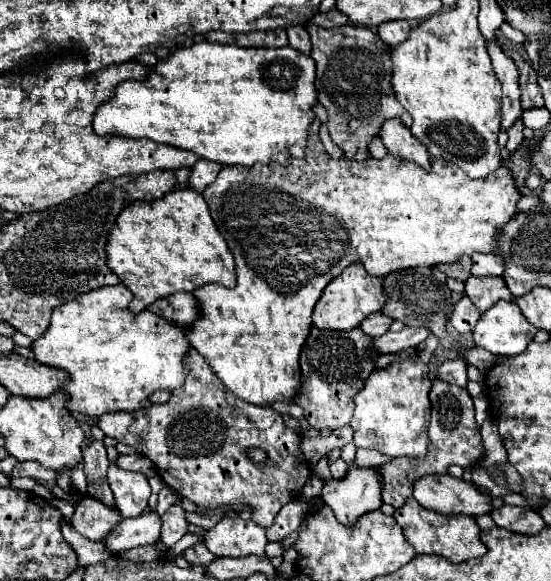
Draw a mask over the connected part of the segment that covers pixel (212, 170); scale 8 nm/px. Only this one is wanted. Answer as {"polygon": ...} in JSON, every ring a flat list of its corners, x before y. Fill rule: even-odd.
{"polygon":[[198,159,196,165,192,167,190,187,194,187,196,191,206,189,206,185,210,185,218,177,220,169,222,169,222,165,214,163,214,161,202,161,202,159]]}

